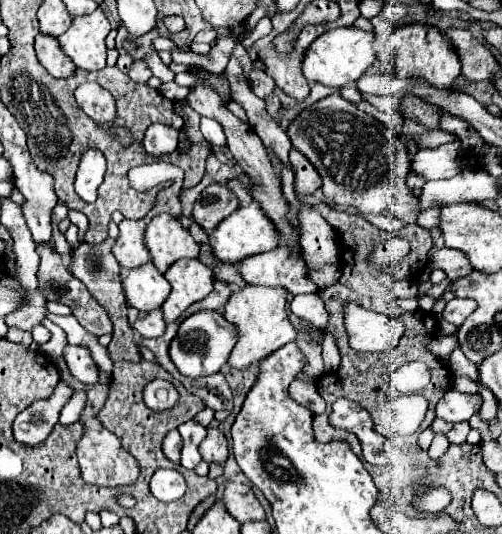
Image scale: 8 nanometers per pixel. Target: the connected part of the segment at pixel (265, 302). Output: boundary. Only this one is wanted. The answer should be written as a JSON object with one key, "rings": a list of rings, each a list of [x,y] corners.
{"rings":[[[245,285],[237,293],[233,293],[225,305],[225,317],[239,327],[237,345],[231,351],[229,365],[237,369],[245,369],[251,363],[259,363],[263,357],[273,353],[275,349],[295,341],[297,331],[287,319],[285,303],[289,291],[283,287],[261,287],[261,285]]]}

